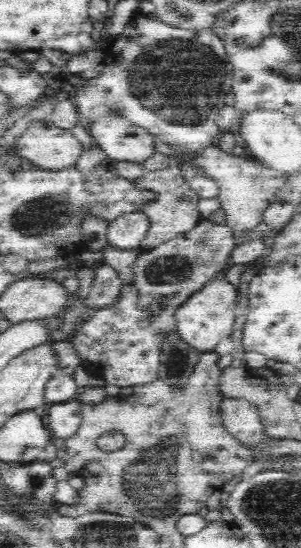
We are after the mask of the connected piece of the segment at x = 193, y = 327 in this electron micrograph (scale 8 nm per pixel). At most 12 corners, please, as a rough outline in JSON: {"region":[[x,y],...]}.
{"region":[[212,281],[174,315],[196,353],[232,335],[238,291]]}

